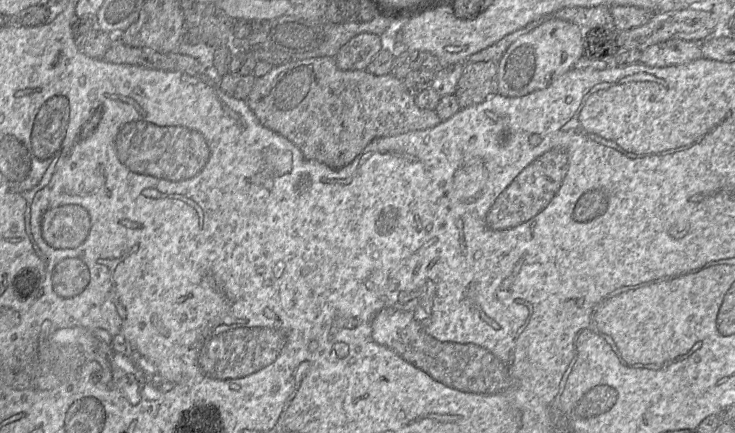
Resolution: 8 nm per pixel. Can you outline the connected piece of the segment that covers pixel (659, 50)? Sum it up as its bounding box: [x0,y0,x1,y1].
[639,39,702,67]

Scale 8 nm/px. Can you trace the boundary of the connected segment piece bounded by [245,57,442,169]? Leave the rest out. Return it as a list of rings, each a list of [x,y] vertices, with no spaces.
[[[315,57],[273,66],[267,74],[256,78],[245,102],[263,126],[292,142],[306,159],[339,169],[350,164],[377,138],[430,129],[442,121],[435,110],[419,108],[414,98],[404,82],[392,74],[376,76],[366,70],[341,70],[334,57]]]

